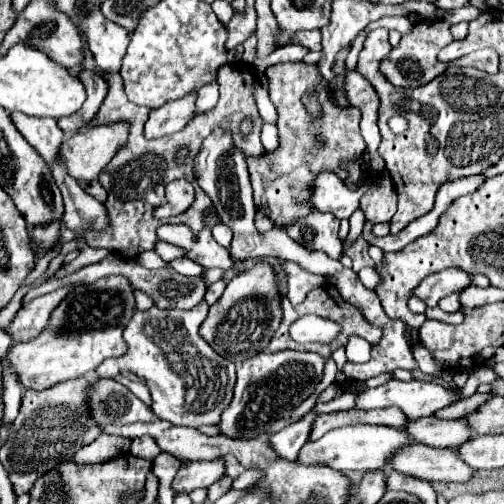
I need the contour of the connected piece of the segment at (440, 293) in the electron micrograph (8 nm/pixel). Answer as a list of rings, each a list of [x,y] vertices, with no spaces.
[[[450,268],[450,270],[434,272],[432,276],[424,278],[416,286],[416,292],[412,292],[412,296],[418,296],[420,300],[424,300],[426,306],[436,306],[440,298],[444,298],[452,292],[460,292],[468,286],[470,286],[470,274]]]

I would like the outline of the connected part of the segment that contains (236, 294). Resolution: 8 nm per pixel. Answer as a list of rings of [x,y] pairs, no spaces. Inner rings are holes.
[[[258,260],[250,270],[240,272],[234,276],[222,298],[210,306],[208,318],[200,326],[200,336],[224,358],[232,362],[244,362],[258,352],[268,348],[276,328],[282,320],[282,306],[280,306],[280,284],[278,274],[270,262]]]

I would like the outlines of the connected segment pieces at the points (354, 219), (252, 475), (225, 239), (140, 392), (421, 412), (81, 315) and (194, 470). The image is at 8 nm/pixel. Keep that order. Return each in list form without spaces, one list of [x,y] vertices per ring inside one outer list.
[[[356,210],[352,216],[350,216],[350,234],[348,238],[356,238],[362,234],[362,226],[364,226],[364,212],[362,210]]]
[[[249,469],[243,472],[237,480],[232,484],[233,489],[245,489],[250,485],[256,483],[260,478],[263,477],[263,472],[256,469]]]
[[[216,224],[214,228],[212,228],[212,234],[214,234],[214,240],[218,242],[218,244],[222,244],[224,248],[230,248],[230,242],[232,242],[232,230],[226,226],[226,224]]]
[[[116,376],[116,378],[112,378],[112,380],[116,380],[116,382],[120,382],[120,384],[124,384],[128,390],[132,390],[144,404],[148,404],[150,406],[150,392],[148,392],[148,388],[144,386],[144,384],[140,384],[140,382],[130,382],[128,378],[124,378],[124,376]]]
[[[390,380],[384,386],[368,388],[366,392],[362,392],[358,396],[358,400],[356,400],[356,408],[358,410],[370,410],[370,408],[390,408],[390,406],[396,406],[412,420],[412,418],[418,418],[418,416],[430,416],[430,414],[434,414],[440,408],[456,404],[458,400],[462,400],[460,388],[454,390],[450,386],[442,386],[442,384],[434,384],[434,382],[400,382],[400,380]]]
[[[108,276],[92,284],[80,284],[70,290],[70,294],[52,312],[48,328],[44,328],[36,338],[18,344],[16,350],[8,354],[10,364],[24,388],[44,390],[52,384],[80,378],[82,374],[96,370],[104,360],[124,356],[128,346],[124,344],[124,328],[136,310],[134,290],[126,276]]]
[[[216,458],[216,460],[196,460],[196,462],[188,462],[184,464],[174,482],[172,488],[176,492],[192,492],[194,488],[208,488],[212,482],[220,480],[226,474],[226,464],[224,458]]]

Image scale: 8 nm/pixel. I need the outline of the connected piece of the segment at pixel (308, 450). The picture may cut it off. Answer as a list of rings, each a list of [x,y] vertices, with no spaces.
[[[356,424],[356,426],[344,426],[338,430],[332,430],[328,434],[324,434],[320,440],[316,442],[308,442],[302,450],[300,450],[300,464],[306,466],[330,466],[334,470],[378,470],[384,468],[384,464],[388,464],[388,456],[394,456],[396,452],[400,452],[400,448],[414,444],[412,436],[408,436],[408,432],[400,430],[400,428],[388,428],[388,426],[370,426],[370,424]]]

